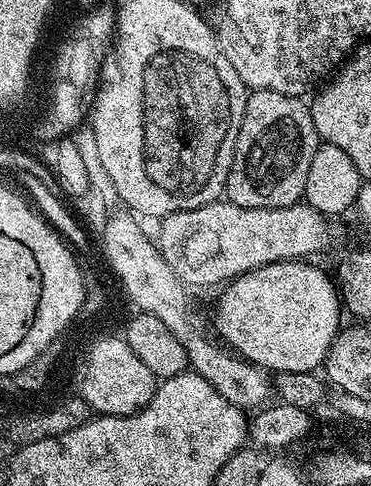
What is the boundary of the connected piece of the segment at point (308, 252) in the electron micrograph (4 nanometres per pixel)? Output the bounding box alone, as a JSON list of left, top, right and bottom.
[157,199,343,287]

